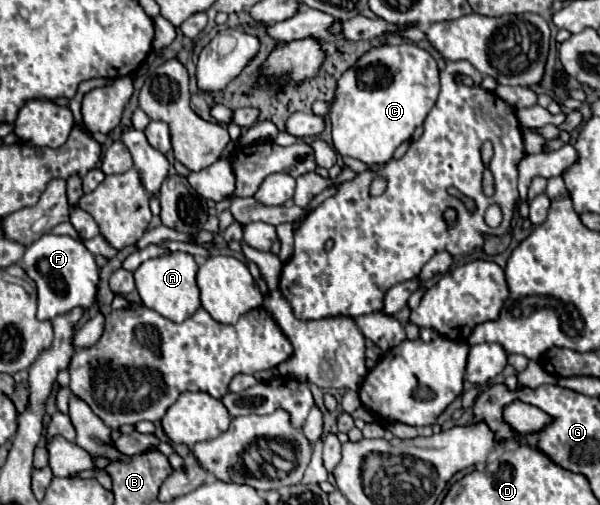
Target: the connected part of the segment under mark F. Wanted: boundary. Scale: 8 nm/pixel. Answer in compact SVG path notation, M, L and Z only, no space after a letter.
M44 234L32 246L26 248L22 256L22 268L38 286L38 318L54 320L58 314L66 314L76 306L90 308L96 302L96 286L98 286L98 266L88 248L70 238L70 236L54 236Z

